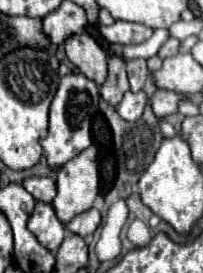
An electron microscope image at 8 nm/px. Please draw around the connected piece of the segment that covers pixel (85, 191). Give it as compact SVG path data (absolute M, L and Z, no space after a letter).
M90 146L60 168L52 206L62 222L68 222L72 216L92 208L92 202L100 192L96 154L96 146Z

